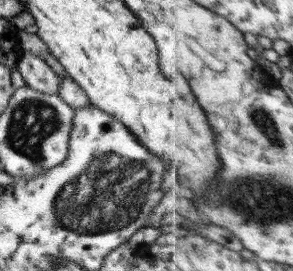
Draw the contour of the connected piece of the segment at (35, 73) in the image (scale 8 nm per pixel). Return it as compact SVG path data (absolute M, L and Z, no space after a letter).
M21 53L17 70L23 76L26 86L43 94L56 95L59 92L60 78L40 57Z

